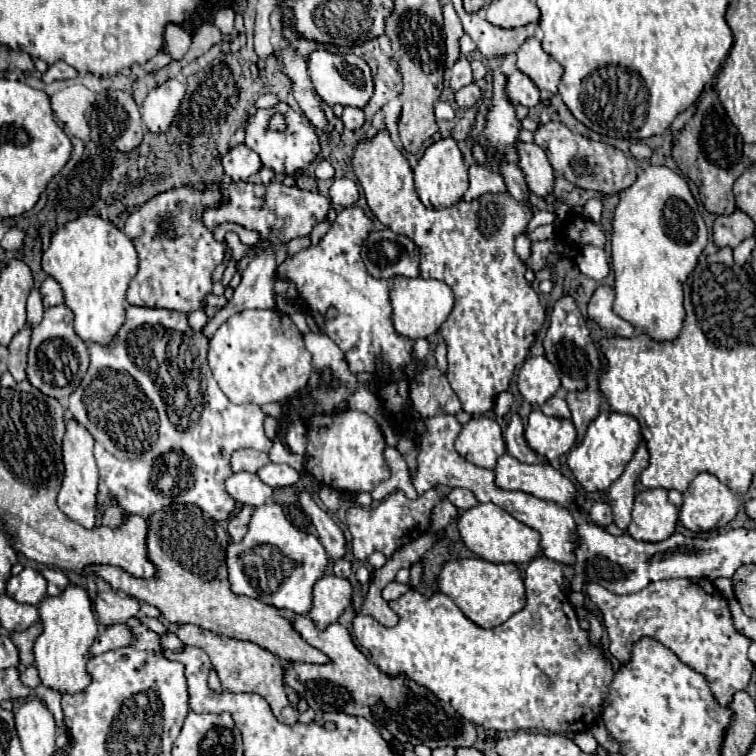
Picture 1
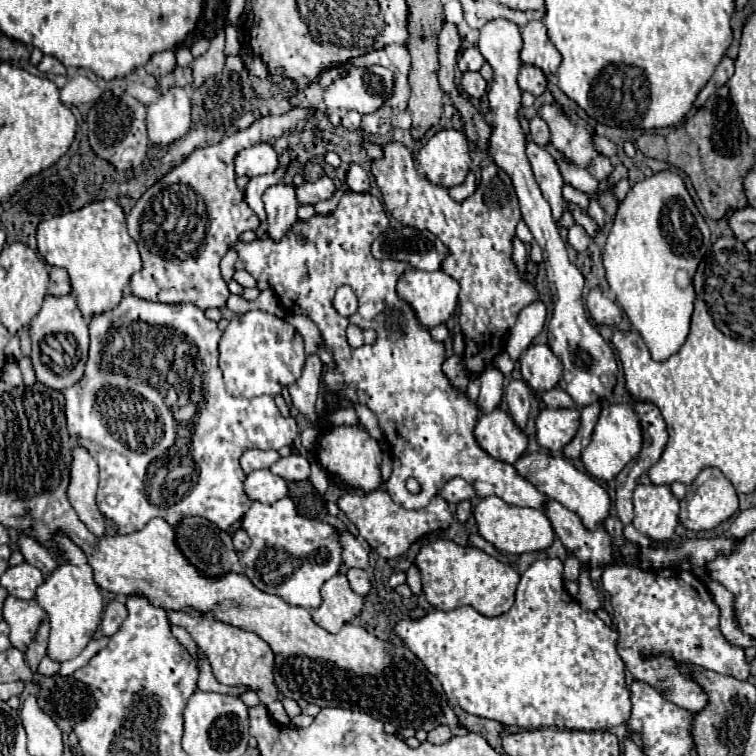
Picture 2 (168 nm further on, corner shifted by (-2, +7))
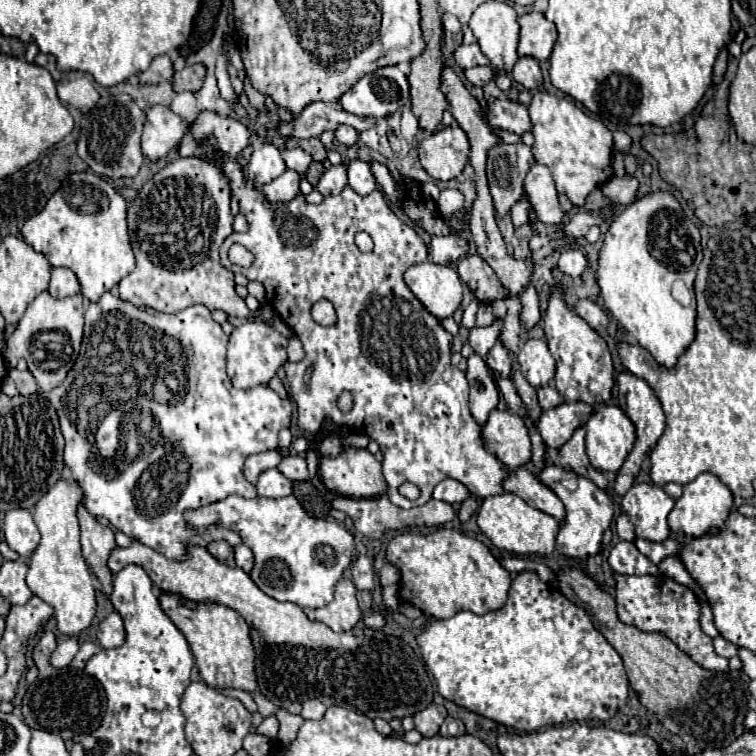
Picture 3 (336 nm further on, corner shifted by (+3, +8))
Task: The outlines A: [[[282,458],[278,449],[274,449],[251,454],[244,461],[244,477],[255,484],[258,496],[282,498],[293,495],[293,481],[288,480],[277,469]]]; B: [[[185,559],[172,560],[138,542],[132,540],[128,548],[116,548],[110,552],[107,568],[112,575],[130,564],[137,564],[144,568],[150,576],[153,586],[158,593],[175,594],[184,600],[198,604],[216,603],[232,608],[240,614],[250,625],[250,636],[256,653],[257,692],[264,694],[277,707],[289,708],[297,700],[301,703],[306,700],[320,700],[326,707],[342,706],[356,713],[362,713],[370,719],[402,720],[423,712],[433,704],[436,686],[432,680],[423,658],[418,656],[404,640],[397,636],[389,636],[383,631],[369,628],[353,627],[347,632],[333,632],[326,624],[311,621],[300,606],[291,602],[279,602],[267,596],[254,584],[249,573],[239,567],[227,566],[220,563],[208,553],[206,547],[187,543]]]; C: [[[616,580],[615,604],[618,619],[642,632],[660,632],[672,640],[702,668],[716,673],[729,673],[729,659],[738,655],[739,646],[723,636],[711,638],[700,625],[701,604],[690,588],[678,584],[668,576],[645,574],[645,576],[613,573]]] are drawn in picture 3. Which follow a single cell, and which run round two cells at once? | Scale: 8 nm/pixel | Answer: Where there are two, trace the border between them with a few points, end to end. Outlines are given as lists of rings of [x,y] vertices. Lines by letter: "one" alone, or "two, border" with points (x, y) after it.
A: two, border (276, 468), (264, 469), (256, 477), (255, 483)
B: one
C: two, border (713, 639), (713, 649), (728, 659)

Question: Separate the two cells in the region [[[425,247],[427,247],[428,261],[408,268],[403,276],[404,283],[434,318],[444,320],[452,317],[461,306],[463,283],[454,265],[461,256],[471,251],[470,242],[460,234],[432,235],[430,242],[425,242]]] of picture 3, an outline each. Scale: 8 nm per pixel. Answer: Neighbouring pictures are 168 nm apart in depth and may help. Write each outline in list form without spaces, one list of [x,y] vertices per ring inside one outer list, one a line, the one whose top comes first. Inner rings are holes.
[[[460,234],[432,235],[430,242],[425,242],[425,247],[427,247],[428,261],[441,266],[454,266],[461,256],[471,251],[469,240]]]
[[[426,261],[408,268],[403,277],[404,283],[411,290],[412,294],[416,296],[418,301],[424,305],[424,308],[434,318],[444,320],[444,318],[452,317],[455,311],[460,308],[463,283],[460,281],[458,272],[453,265],[441,266],[440,264],[433,264],[432,262]]]

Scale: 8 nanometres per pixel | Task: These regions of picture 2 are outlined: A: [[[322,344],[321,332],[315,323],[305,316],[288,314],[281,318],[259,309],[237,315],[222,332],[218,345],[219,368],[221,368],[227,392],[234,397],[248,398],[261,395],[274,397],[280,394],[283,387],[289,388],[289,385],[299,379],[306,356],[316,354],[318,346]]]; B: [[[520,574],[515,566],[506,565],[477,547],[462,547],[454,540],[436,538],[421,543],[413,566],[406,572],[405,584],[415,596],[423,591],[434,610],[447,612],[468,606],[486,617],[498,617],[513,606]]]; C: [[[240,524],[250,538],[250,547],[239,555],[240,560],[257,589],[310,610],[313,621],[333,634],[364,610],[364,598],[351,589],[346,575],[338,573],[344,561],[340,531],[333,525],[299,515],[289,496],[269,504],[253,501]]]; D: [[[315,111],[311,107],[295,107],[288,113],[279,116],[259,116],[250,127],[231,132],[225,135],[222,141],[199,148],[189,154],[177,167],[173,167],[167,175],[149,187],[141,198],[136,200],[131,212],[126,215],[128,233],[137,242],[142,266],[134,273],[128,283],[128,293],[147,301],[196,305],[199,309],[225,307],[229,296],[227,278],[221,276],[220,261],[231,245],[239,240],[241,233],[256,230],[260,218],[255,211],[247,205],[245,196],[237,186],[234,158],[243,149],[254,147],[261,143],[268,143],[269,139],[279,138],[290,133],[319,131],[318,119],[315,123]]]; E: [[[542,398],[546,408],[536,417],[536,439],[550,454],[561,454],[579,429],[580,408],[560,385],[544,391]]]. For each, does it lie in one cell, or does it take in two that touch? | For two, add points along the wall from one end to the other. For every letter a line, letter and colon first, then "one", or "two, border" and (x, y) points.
A: two, border (285, 317), (302, 336), (306, 355)
B: two, border (414, 564), (419, 573), (422, 590)
C: two, border (337, 571), (321, 586), (319, 591), (321, 597), (320, 604), (310, 610)
D: one
E: two, border (574, 407), (560, 407), (546, 408)

